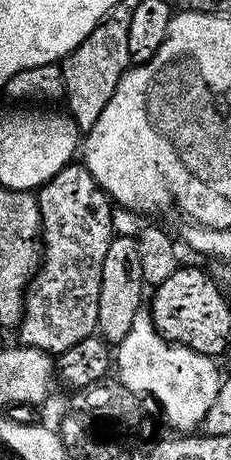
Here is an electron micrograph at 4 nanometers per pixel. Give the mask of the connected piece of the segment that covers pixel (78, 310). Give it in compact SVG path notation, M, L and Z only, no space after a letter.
M71 161L67 167L60 169L60 173L56 173L56 177L52 177L43 187L37 188L36 194L42 218L42 261L34 278L30 280L29 287L26 288L26 307L22 310L22 322L18 324L16 334L22 338L19 339L21 346L35 347L41 351L47 351L51 357L57 357L68 349L72 349L72 345L76 345L76 341L84 341L84 337L95 334L98 326L96 309L100 305L100 273L104 269L104 257L108 253L108 245L115 237L116 228L114 228L114 215L110 212L110 207L112 208L110 196L98 186L92 173L81 162Z

